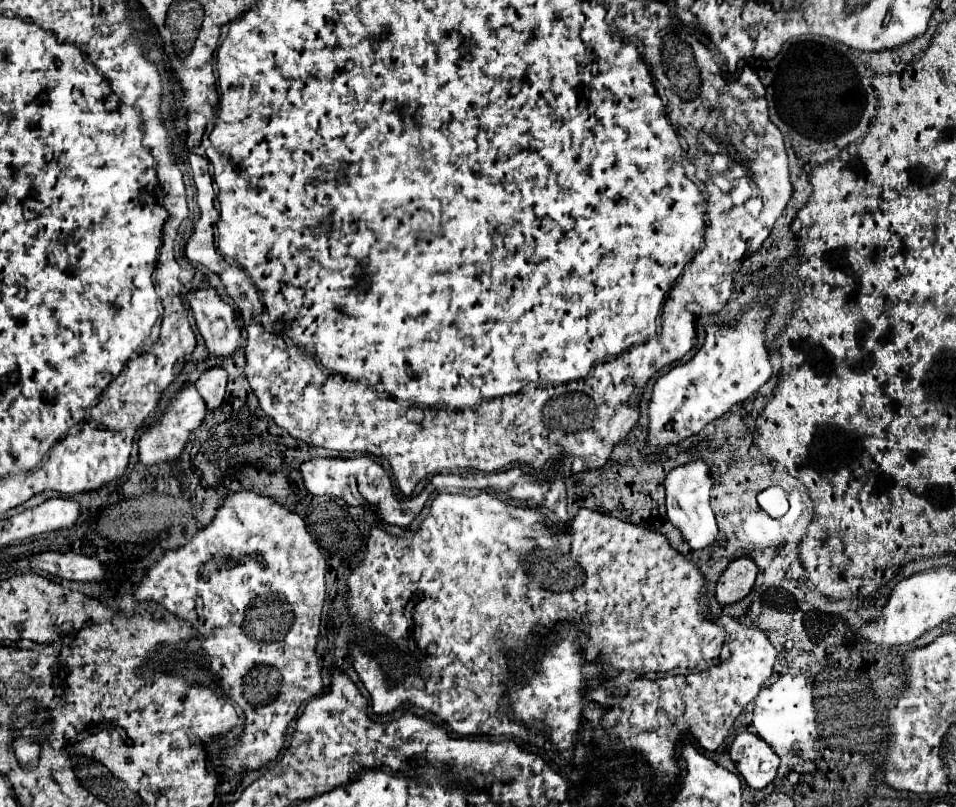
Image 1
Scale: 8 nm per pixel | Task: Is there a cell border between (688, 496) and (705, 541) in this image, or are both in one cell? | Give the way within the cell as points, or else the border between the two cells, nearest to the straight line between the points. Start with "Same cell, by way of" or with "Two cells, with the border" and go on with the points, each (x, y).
Same cell, by way of (698, 528)

